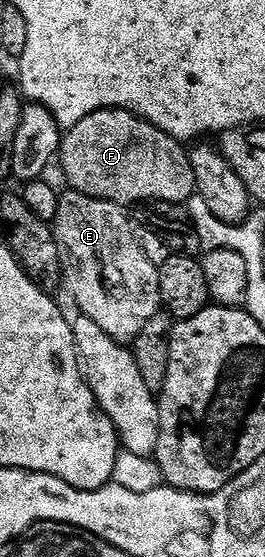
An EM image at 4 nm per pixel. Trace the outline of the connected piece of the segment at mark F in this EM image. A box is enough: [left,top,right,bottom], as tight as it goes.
[57,107,196,207]

